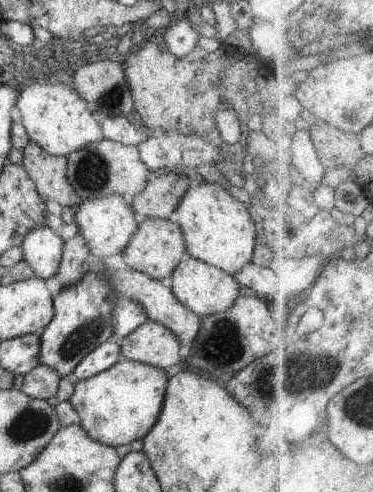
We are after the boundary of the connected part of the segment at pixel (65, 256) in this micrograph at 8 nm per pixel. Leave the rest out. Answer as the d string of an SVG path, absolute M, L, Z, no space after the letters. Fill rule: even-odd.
M79 232L73 238L63 241L60 267L58 275L55 275L62 288L76 285L81 277L88 273L88 270L92 268L88 264L90 255L92 253L86 245L86 239Z

